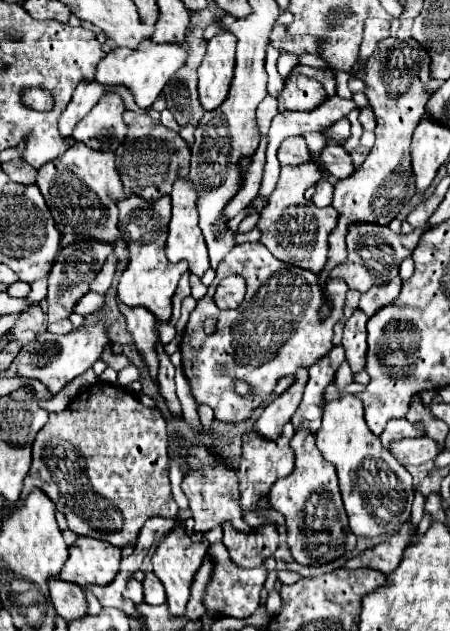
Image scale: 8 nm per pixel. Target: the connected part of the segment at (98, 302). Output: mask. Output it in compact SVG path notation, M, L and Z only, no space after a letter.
M89 291L85 297L81 297L81 301L77 301L77 307L73 307L73 309L79 315L87 315L87 313L97 311L101 305L103 305L103 295L97 295L97 293Z

